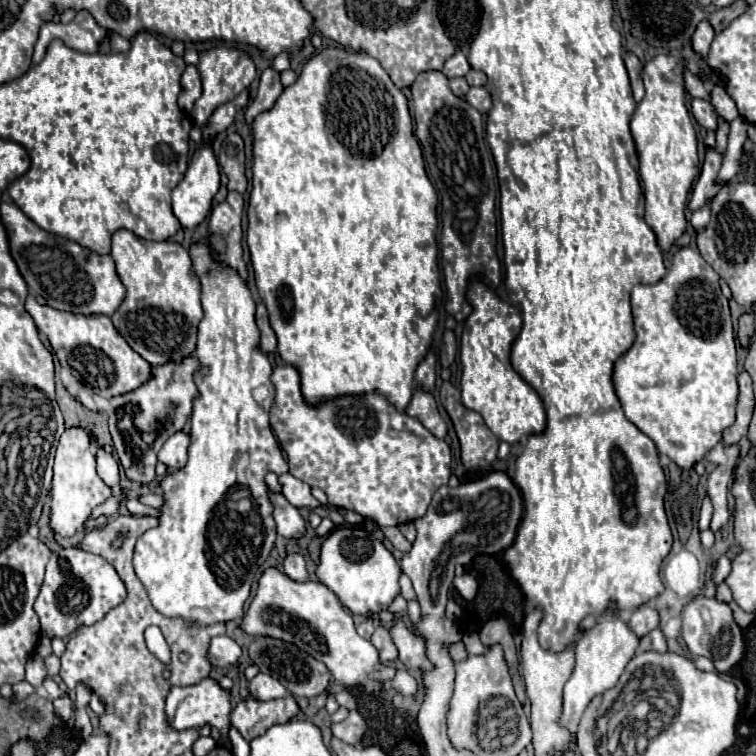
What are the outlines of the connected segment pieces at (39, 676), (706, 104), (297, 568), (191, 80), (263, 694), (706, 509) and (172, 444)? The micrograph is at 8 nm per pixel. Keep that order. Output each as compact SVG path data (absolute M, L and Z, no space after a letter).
M34 655L34 657L26 663L26 681L38 689L38 687L42 687L46 675L48 675L48 673L46 673L46 667L44 667L44 659L42 659L40 655Z
M694 99L692 101L692 113L696 117L696 121L706 127L708 131L716 131L718 129L718 113L716 109L712 107L710 101L704 101L704 99Z
M290 553L286 559L284 559L284 575L302 583L302 581L308 581L308 573L306 573L306 563L302 559L302 555L298 553Z
M188 65L182 75L182 93L178 97L178 107L188 113L194 107L194 101L202 95L202 81L200 73L194 65Z
M258 673L250 681L248 689L250 689L250 697L258 701L270 701L270 699L280 699L280 697L290 695L286 687L282 687L276 679L272 679L270 675L262 675L262 673Z
M705 496L700 510L698 528L700 531L706 530L710 526L710 521L712 518L713 507L711 500L708 496Z
M182 431L174 433L166 443L164 447L160 449L158 453L158 461L162 461L170 471L176 471L178 467L184 467L186 465L186 449L190 445L190 437Z

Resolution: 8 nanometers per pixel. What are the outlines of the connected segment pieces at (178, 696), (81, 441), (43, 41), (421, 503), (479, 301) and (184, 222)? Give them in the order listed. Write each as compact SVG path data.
M206 677L202 683L192 687L172 687L166 697L166 719L168 725L174 731L186 731L186 729L202 729L204 725L216 727L222 737L228 739L228 727L230 727L230 693L224 691L216 681Z
M73 427L65 430L58 441L50 495L52 495L50 527L62 537L72 537L92 515L92 509L104 503L108 497L112 497L112 487L108 487L96 473L96 461L90 447L90 439L80 428Z
M78 11L70 23L44 23L34 45L32 63L40 63L46 55L46 49L52 39L62 39L68 47L74 47L82 53L96 53L100 41L106 37L106 29L100 27L88 11Z
M274 367L270 381L276 387L276 397L270 407L272 431L288 455L290 473L310 487L318 487L328 495L328 501L336 507L356 511L362 517L376 521L380 527L402 525L420 519L438 487L448 485L452 453L446 441L436 439L422 427L418 419L396 411L382 399L382 395L358 395L338 397L320 407L310 407L300 393L300 375L294 367Z
M480 279L470 283L470 305L474 311L466 319L462 341L460 341L460 363L462 363L462 403L480 413L488 429L506 443L516 443L522 437L542 433L546 429L546 413L538 393L512 369L510 349L522 329L522 315L512 303L500 301L490 287Z
M200 147L180 181L172 191L172 211L184 229L194 231L210 213L212 199L220 187L220 169L212 147Z

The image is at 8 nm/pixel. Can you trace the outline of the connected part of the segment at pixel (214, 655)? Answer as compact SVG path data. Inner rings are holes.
M218 635L210 641L210 661L214 667L228 667L242 655L240 645L228 635Z

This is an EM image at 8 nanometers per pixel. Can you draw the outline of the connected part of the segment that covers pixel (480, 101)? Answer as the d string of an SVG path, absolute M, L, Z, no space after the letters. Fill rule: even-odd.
M470 87L470 91L466 93L466 101L478 109L480 113L488 113L490 107L492 107L492 99L490 99L490 93L484 89L484 87Z

